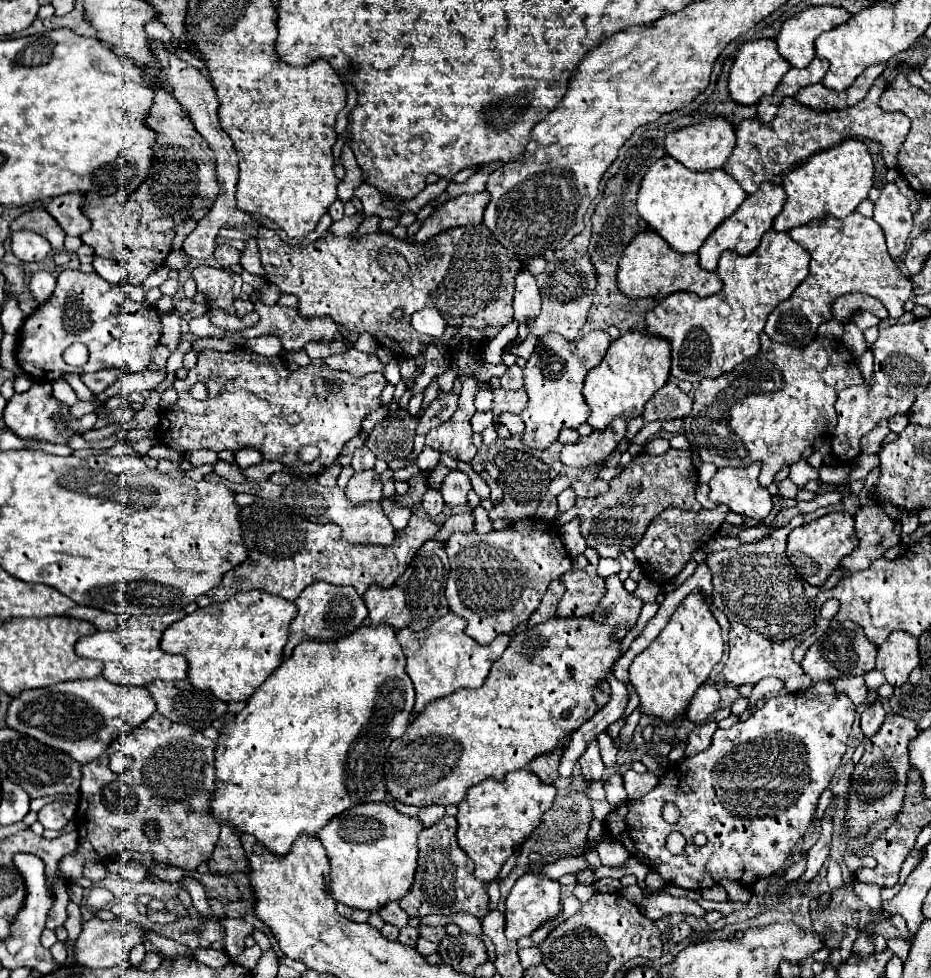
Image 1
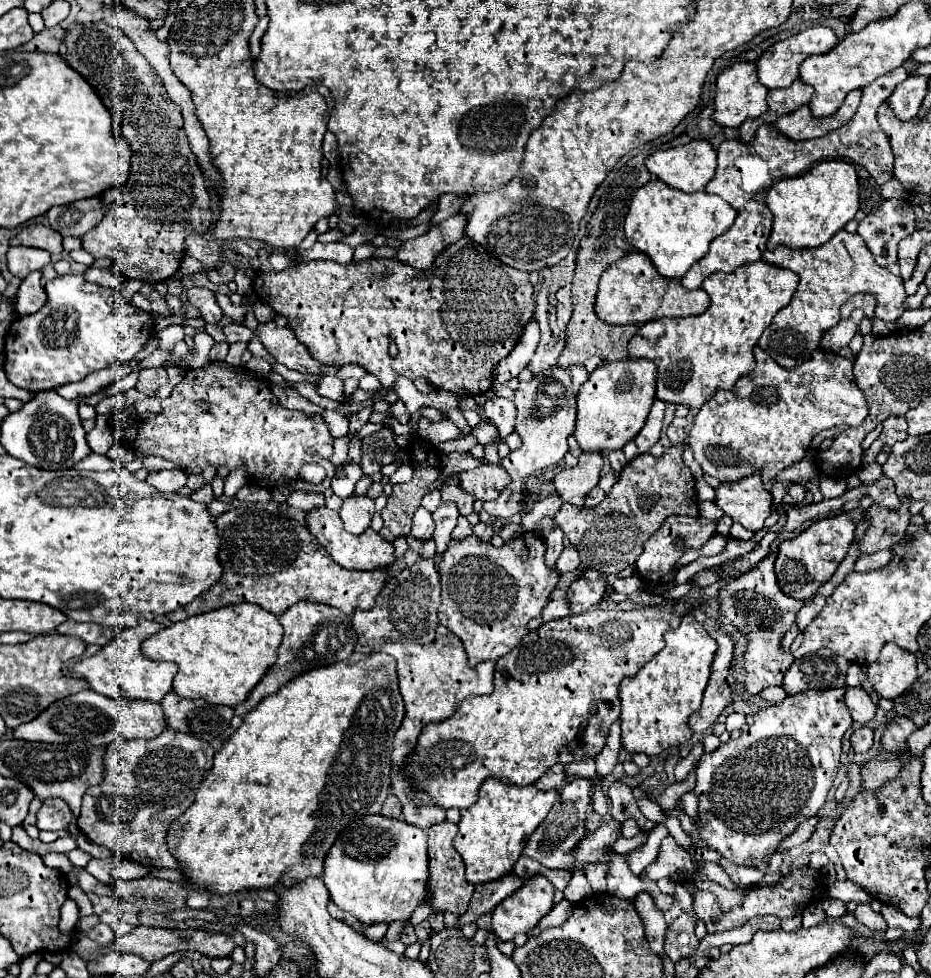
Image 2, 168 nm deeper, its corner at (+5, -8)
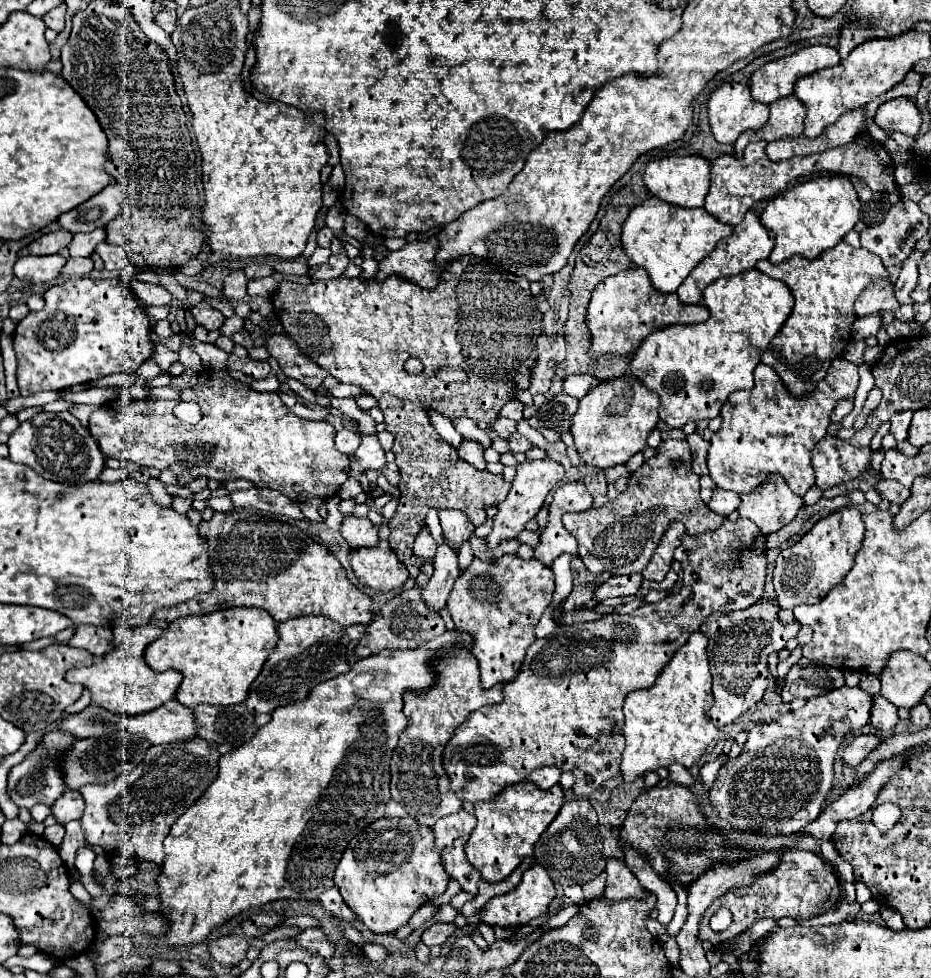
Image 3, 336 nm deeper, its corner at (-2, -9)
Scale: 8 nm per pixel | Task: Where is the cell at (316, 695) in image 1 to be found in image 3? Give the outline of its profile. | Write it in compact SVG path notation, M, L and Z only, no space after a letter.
M444 632L442 636L430 640L428 644L414 648L414 650L382 650L378 654L372 654L370 658L358 660L356 664L352 664L350 672L336 676L334 680L326 680L322 684L318 684L302 702L292 702L286 704L282 708L276 708L272 712L272 720L268 724L264 724L262 728L258 728L258 732L250 738L250 742L246 742L244 746L220 756L218 760L218 778L210 784L210 788L206 788L206 792L196 800L194 806L190 806L170 828L170 834L164 840L164 850L166 850L166 860L162 864L162 874L158 876L158 886L160 886L160 900L164 906L164 914L168 916L168 920L172 922L172 928L166 936L152 936L154 942L162 942L162 944L170 944L170 946L180 946L180 944L200 944L202 940L206 940L206 936L220 926L222 922L226 922L228 918L254 908L254 906L262 906L266 902L274 902L274 900L318 900L318 896L332 888L334 882L334 870L342 858L342 852L346 848L346 844L368 824L372 824L374 820L384 816L384 804L390 800L390 758L392 752L398 744L398 736L400 732L406 728L406 724L400 724L400 720L406 720L402 714L402 694L406 690L422 690L428 688L432 684L434 674L428 668L428 658L432 658L432 652L436 652L436 648L442 648L446 644L464 644L464 646L472 646L472 638L468 634L462 632Z

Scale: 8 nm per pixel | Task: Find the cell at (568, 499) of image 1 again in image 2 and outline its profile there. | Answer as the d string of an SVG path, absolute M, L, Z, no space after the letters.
M557 527L555 531L551 531L545 539L545 545L547 545L547 553L545 553L545 563L553 569L557 569L557 559L563 551L563 531Z

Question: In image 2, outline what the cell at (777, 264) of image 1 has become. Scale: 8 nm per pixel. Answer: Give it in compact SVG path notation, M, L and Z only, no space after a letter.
M755 261L751 265L739 267L735 273L715 273L703 281L703 291L709 295L711 305L705 313L697 317L683 317L683 319L657 319L639 327L639 331L629 341L629 355L631 359L649 359L657 365L657 393L655 397L665 403L673 405L689 405L701 407L707 399L715 395L719 389L731 389L735 381L753 371L753 347L757 345L763 331L771 325L773 317L779 309L783 309L795 289L799 279L793 271L773 267L763 261Z

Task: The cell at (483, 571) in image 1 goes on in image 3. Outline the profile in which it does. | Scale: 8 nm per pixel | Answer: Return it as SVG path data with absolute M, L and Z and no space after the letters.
M504 554L498 560L480 560L474 558L472 564L460 572L460 576L454 582L454 588L448 596L446 608L450 612L450 618L454 622L454 628L460 632L470 632L472 636L472 654L478 658L480 674L482 674L482 686L490 688L498 682L514 680L524 656L526 648L536 640L534 628L544 614L544 610L550 606L554 594L554 574L550 568L546 568L540 560L522 560L516 554Z

